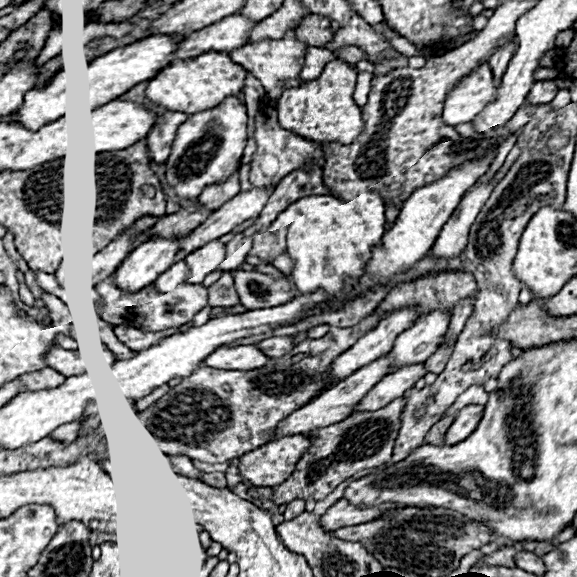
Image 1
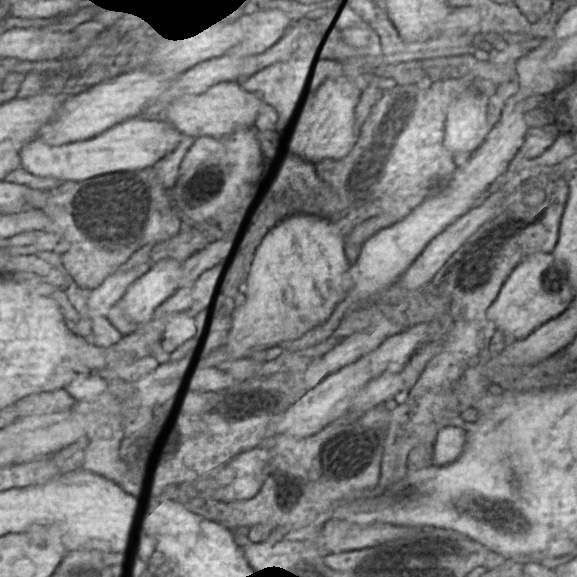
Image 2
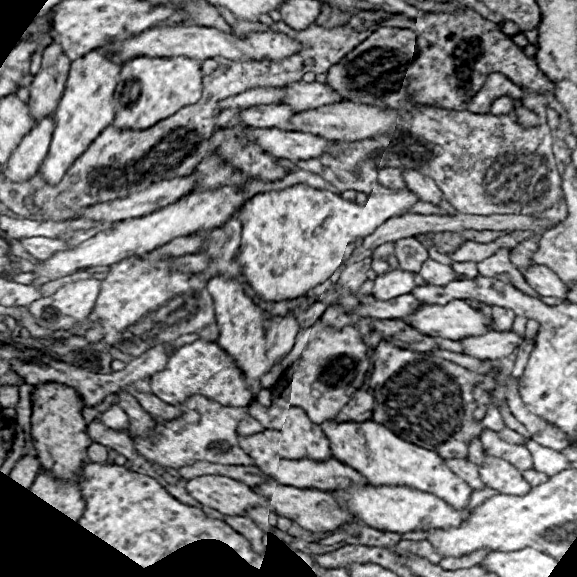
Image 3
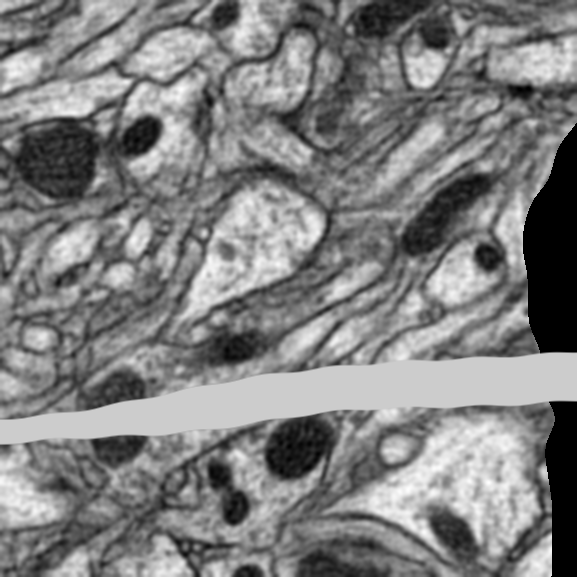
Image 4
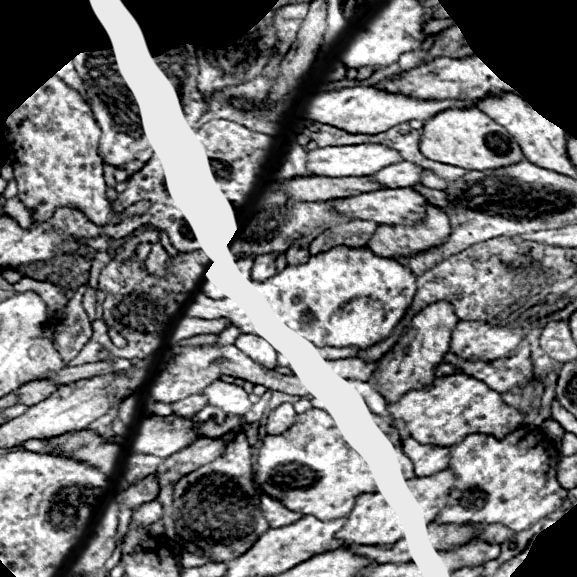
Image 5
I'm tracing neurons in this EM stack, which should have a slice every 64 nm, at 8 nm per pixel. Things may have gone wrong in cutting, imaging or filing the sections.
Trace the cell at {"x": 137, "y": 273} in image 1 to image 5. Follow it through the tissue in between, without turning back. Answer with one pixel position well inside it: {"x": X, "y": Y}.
{"x": 162, "y": 436}

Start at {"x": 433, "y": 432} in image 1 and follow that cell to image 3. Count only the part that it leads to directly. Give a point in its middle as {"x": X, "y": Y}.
{"x": 330, "y": 16}

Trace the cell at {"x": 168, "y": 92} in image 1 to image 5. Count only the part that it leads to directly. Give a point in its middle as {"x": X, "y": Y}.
{"x": 382, "y": 517}

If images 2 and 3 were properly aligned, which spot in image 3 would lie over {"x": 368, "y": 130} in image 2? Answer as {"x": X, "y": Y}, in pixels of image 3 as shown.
{"x": 157, "y": 343}

